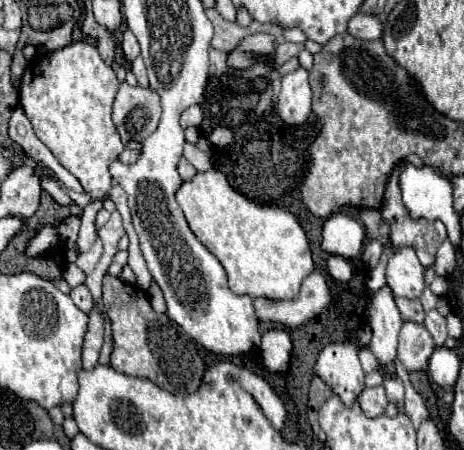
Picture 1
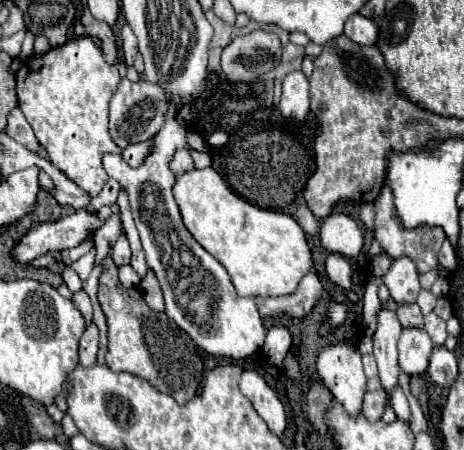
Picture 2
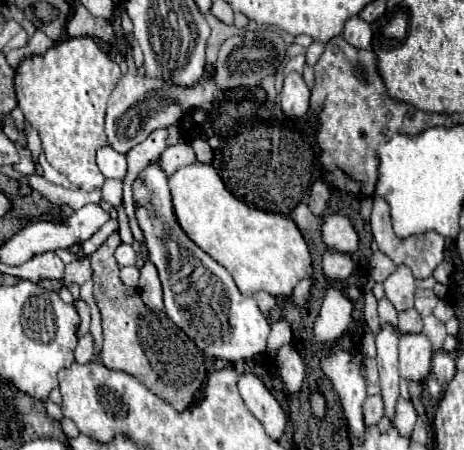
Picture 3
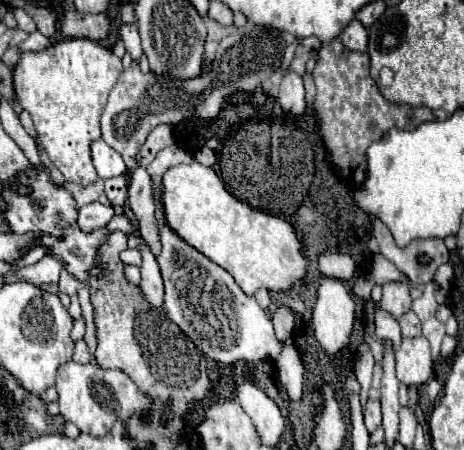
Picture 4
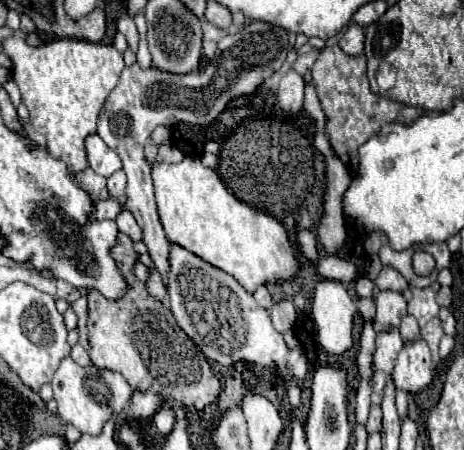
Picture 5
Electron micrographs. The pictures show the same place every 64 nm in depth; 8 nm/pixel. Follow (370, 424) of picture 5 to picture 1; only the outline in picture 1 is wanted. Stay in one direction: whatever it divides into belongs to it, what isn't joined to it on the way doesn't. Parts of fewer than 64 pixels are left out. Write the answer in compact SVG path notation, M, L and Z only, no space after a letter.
M374 386L374 388L364 388L358 396L360 406L364 408L366 416L380 416L386 410L386 392L384 386Z

